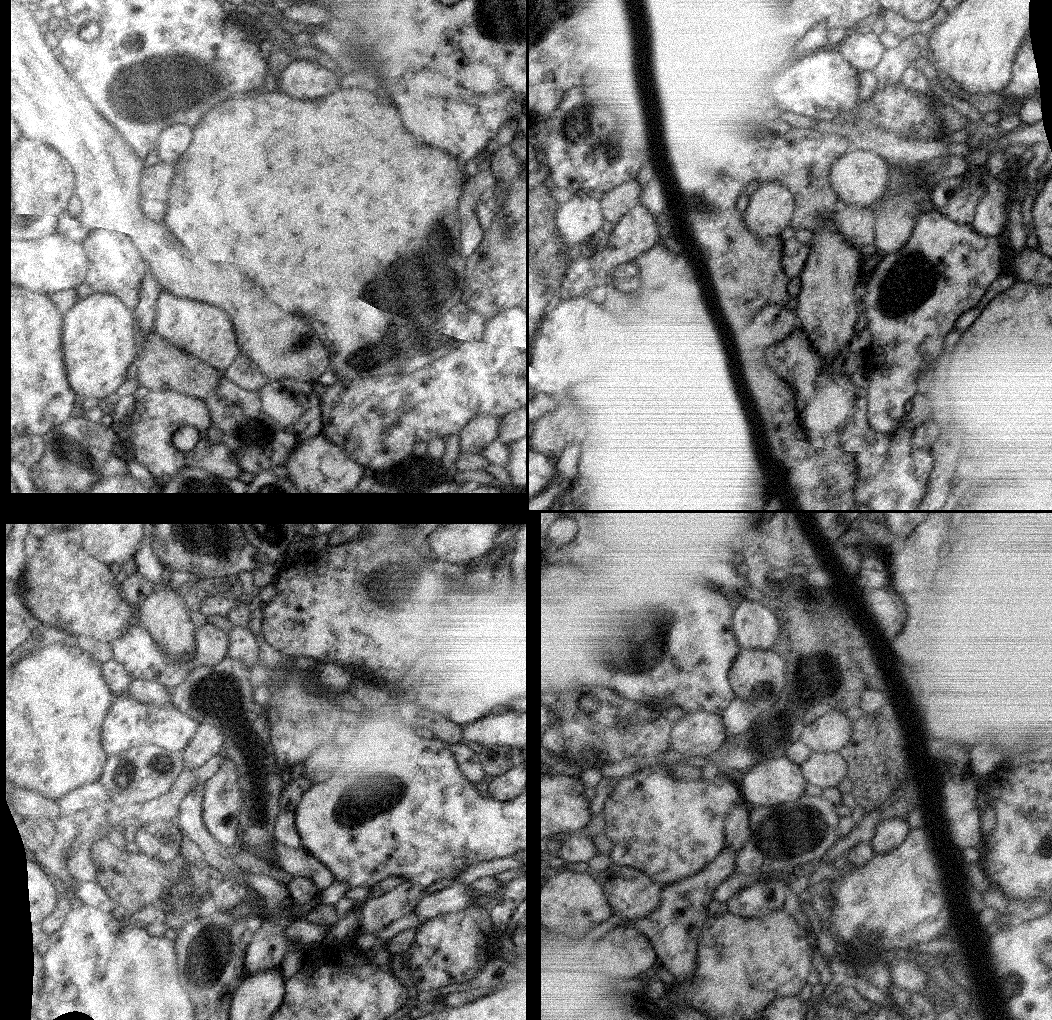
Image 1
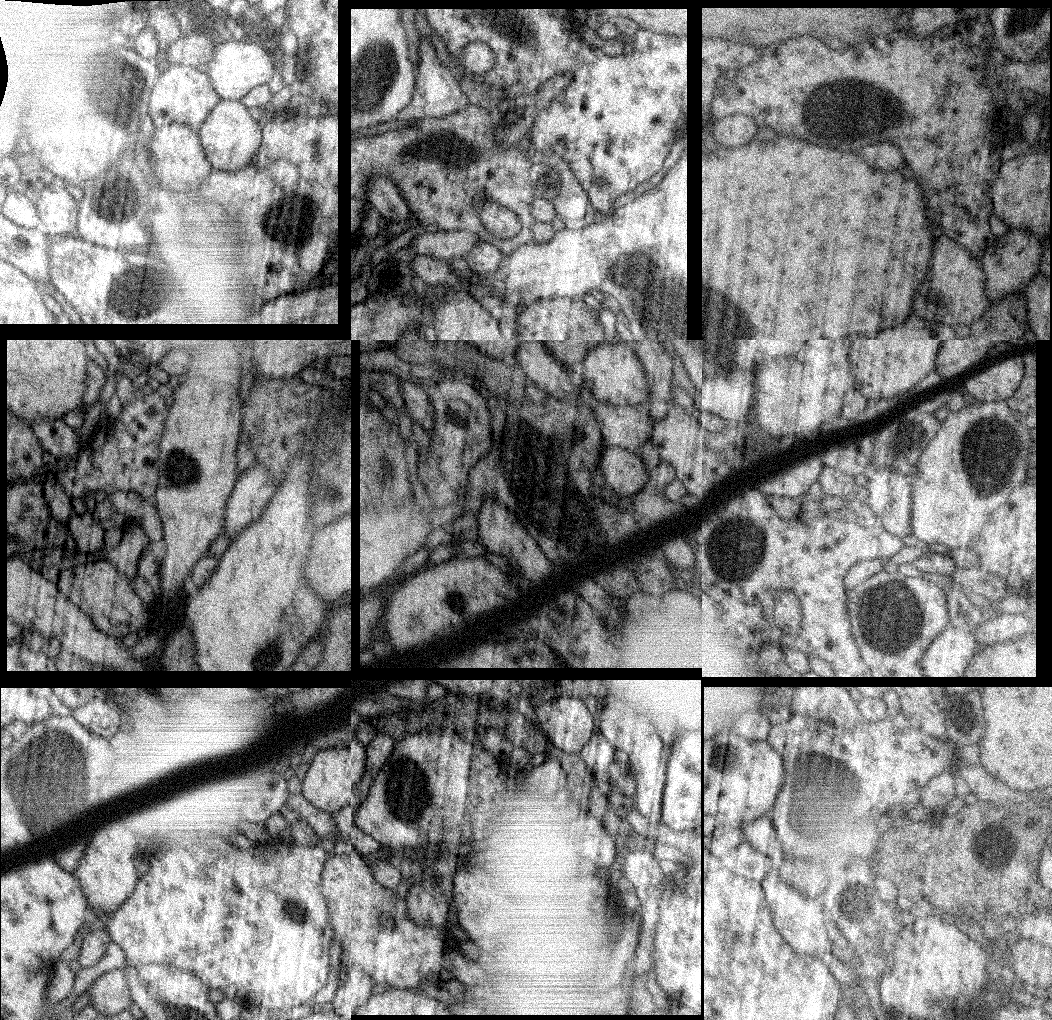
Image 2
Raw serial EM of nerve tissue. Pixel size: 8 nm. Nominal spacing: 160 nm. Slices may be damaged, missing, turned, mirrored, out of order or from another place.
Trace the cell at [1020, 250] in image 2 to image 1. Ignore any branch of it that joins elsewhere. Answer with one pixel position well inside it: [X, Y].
[116, 267]

